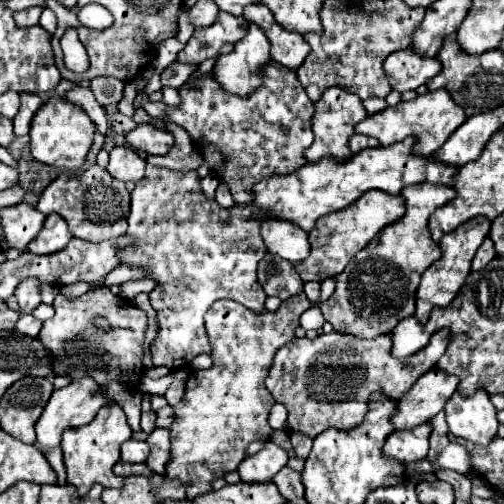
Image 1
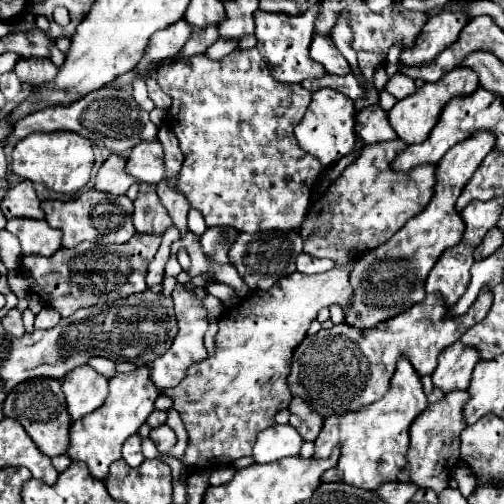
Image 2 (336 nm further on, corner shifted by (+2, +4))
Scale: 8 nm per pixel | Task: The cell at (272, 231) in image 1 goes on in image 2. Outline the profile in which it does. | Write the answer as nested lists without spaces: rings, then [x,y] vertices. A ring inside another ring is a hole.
[[[255,47],[233,51],[217,61],[207,55],[183,57],[181,63],[161,67],[155,79],[173,99],[167,111],[167,125],[177,135],[185,155],[177,189],[187,197],[191,207],[203,213],[207,227],[231,225],[243,233],[265,229],[299,231],[311,203],[311,189],[323,173],[323,165],[305,153],[293,135],[293,129],[311,103],[311,91],[303,85],[277,83]]]

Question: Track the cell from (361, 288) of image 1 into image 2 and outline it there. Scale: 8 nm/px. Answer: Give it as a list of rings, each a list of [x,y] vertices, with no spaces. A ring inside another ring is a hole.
[[[475,131],[471,139],[465,139],[437,163],[437,185],[431,203],[409,219],[387,243],[379,249],[367,251],[359,265],[355,265],[351,275],[351,285],[355,289],[353,305],[345,311],[345,321],[353,327],[375,327],[377,323],[391,319],[393,315],[407,311],[411,305],[421,303],[425,299],[425,279],[433,269],[435,261],[441,253],[453,245],[457,245],[463,237],[465,223],[461,215],[455,211],[455,201],[475,169],[481,165],[485,155],[495,147],[495,137],[491,131]]]

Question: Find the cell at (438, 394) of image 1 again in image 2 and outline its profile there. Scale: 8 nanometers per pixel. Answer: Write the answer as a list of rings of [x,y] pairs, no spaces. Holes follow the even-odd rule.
[[[455,341],[439,355],[439,365],[431,375],[435,387],[439,387],[443,393],[455,389],[467,389],[477,361],[479,361],[479,353],[475,347]]]

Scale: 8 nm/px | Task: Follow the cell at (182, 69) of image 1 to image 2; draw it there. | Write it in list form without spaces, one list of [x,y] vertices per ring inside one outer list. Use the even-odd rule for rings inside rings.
[[[219,39],[217,43],[213,43],[213,47],[209,47],[207,55],[209,55],[211,59],[221,59],[221,57],[229,55],[231,51],[235,51],[237,45],[239,45],[237,39]]]

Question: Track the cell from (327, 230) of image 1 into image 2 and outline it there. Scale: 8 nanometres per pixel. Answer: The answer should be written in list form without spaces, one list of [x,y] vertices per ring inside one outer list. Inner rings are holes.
[[[401,139],[363,147],[361,155],[343,171],[337,183],[331,183],[323,197],[311,205],[311,211],[299,231],[305,239],[305,253],[345,265],[353,251],[367,251],[383,245],[411,217],[427,207],[435,193],[435,165],[425,163],[407,173],[393,171],[389,167],[391,161],[405,147],[407,143],[401,143]]]

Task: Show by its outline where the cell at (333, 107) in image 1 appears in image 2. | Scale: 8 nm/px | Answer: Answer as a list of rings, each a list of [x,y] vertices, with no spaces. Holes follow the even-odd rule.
[[[333,89],[315,91],[301,123],[295,127],[295,137],[299,141],[299,147],[317,157],[323,167],[329,167],[343,155],[351,153],[355,147],[353,115],[355,115],[355,103],[347,95],[341,95],[339,91]]]

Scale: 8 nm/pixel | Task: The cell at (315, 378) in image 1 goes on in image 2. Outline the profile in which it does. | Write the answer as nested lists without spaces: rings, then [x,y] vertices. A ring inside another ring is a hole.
[[[483,289],[477,301],[461,317],[449,317],[449,309],[441,295],[427,295],[425,301],[411,309],[379,323],[371,329],[357,329],[347,323],[321,329],[317,335],[309,335],[293,353],[291,375],[287,379],[293,395],[305,399],[319,415],[345,415],[351,409],[369,405],[385,395],[389,389],[395,363],[405,355],[419,375],[431,375],[437,367],[437,357],[451,343],[479,323],[491,307],[491,291]]]

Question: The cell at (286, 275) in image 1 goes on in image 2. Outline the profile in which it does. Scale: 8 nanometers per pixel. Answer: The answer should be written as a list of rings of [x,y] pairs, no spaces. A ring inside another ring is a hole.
[[[259,231],[259,233],[241,233],[237,243],[233,243],[229,257],[235,265],[239,277],[249,289],[269,289],[281,277],[295,271],[295,259],[303,251],[303,239],[297,231]]]

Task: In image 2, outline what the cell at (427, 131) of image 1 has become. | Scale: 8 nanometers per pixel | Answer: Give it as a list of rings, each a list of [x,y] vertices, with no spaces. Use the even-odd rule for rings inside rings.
[[[455,67],[453,71],[445,73],[439,81],[435,83],[425,83],[421,89],[417,89],[413,95],[397,101],[397,105],[389,111],[389,123],[393,125],[395,133],[399,139],[403,139],[407,145],[421,143],[429,137],[429,131],[437,125],[443,107],[449,103],[451,97],[463,95],[463,93],[473,93],[479,87],[479,75],[469,69],[469,67]]]

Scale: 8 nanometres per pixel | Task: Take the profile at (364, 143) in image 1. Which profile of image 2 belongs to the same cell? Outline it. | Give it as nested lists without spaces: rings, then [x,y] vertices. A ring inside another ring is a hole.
[[[369,105],[369,107],[359,111],[357,133],[363,139],[363,145],[379,143],[379,141],[391,141],[397,137],[397,133],[389,125],[387,111],[383,111],[379,105]]]

